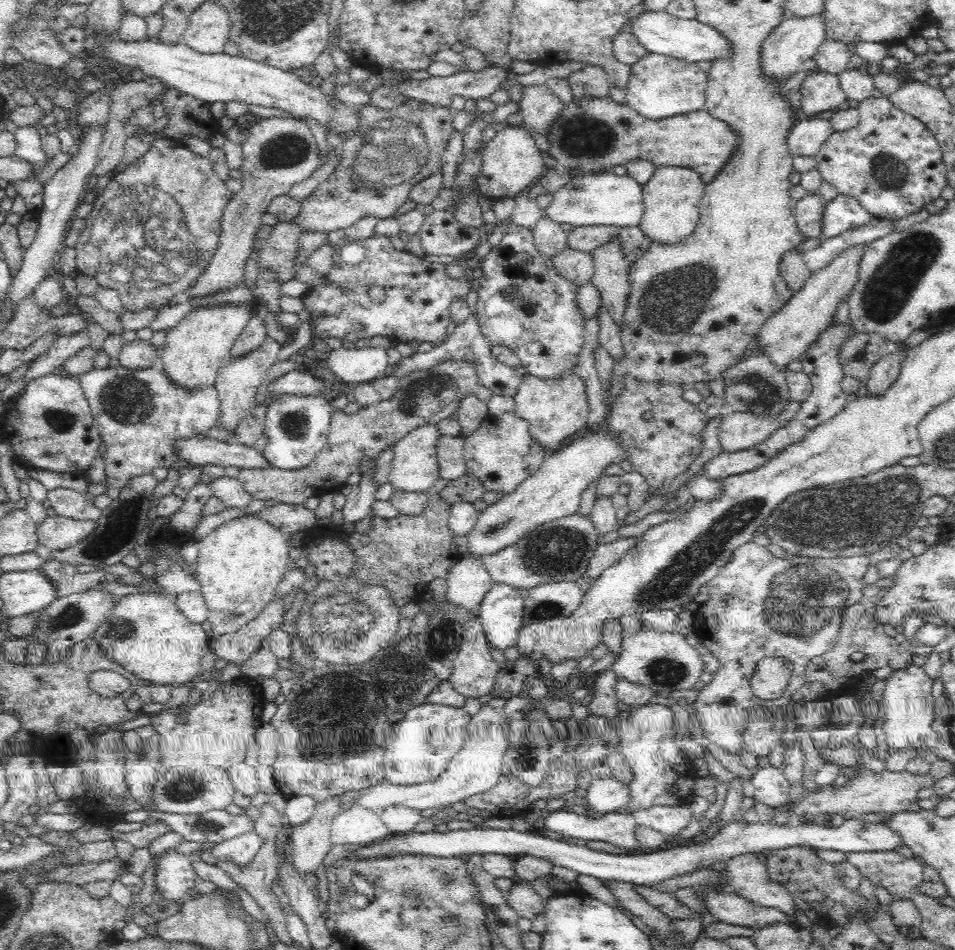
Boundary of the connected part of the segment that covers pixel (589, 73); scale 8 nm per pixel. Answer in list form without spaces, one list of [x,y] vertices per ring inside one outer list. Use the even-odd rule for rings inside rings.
[[[584,65],[568,77],[572,94],[576,98],[599,97],[608,94],[609,76],[599,66]]]

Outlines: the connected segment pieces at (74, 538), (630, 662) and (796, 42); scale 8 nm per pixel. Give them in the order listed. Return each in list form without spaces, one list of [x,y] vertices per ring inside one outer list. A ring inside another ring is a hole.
[[[55,515],[46,517],[43,523],[37,525],[37,537],[40,544],[57,552],[84,540],[94,525],[94,520],[72,520]]]
[[[645,624],[636,631],[622,630],[620,653],[611,668],[618,679],[646,686],[666,699],[675,690],[692,688],[705,669],[699,653],[687,644],[685,636],[675,631],[659,632]]]
[[[816,13],[812,16],[792,17],[783,20],[782,24],[764,40],[762,44],[762,67],[764,73],[772,79],[780,79],[785,82],[802,68],[802,63],[808,58],[813,58],[821,44],[826,41],[826,23],[824,23],[823,13]]]

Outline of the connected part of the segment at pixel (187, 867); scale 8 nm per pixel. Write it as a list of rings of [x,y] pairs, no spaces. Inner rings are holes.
[[[169,847],[159,856],[157,864],[155,876],[162,896],[172,903],[185,898],[186,890],[197,879],[190,857]]]

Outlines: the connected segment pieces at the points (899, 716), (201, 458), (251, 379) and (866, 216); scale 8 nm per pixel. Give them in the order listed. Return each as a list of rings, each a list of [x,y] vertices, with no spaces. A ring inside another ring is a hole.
[[[910,665],[894,671],[882,694],[882,732],[892,750],[931,747],[937,741],[937,734],[930,726],[934,718],[932,696],[933,679],[920,666]]]
[[[196,437],[176,442],[177,458],[184,458],[190,466],[216,464],[216,466],[236,466],[239,469],[270,468],[266,456],[254,446],[246,446],[238,440],[222,442],[214,439],[200,441]],[[194,464],[194,465],[193,465]]]
[[[268,337],[252,352],[228,358],[225,361],[217,372],[215,380],[216,389],[218,389],[218,395],[220,395],[220,409],[222,409],[218,427],[224,426],[234,431],[236,426],[242,422],[242,419],[249,414],[249,410],[256,406],[254,395],[258,386],[268,376],[270,368],[279,361],[280,349],[281,346]]]
[[[840,195],[825,206],[821,239],[836,238],[850,228],[868,225],[872,220],[873,217],[856,200]]]

